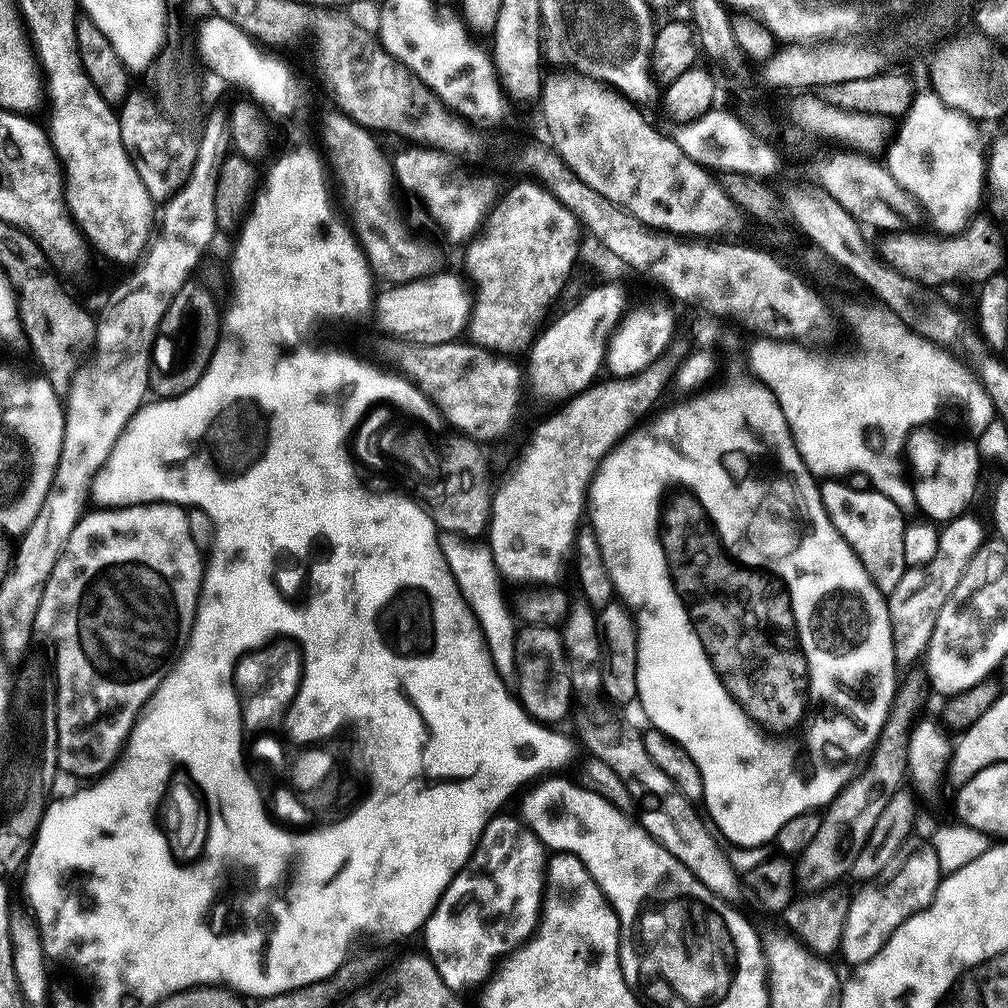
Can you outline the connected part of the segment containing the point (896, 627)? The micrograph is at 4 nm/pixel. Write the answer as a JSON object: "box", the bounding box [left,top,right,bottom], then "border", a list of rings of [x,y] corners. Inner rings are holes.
{"box":[887,514,986,668],"border":[[[972,514],[957,516],[953,520],[947,521],[939,531],[938,551],[930,563],[922,567],[908,569],[904,572],[902,579],[895,586],[894,590],[887,595],[887,612],[890,614],[891,640],[894,642],[895,654],[900,658],[901,665],[906,668],[911,667],[911,662],[916,661],[928,648],[930,635],[936,629],[938,613],[942,610],[942,605],[949,600],[950,594],[954,592],[954,587],[958,584],[958,579],[962,578],[966,566],[969,565],[970,558],[974,556],[986,539],[986,533],[981,522],[972,517]]]}

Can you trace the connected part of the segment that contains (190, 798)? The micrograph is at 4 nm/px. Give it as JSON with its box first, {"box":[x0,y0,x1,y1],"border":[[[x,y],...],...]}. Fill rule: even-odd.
{"box":[152,760,212,864],"border":[[[175,760],[168,768],[168,780],[164,780],[164,788],[152,804],[152,828],[160,832],[172,864],[204,864],[208,840],[212,840],[212,800],[208,800],[208,792],[202,791],[200,780],[192,776],[192,768],[184,760]]]}

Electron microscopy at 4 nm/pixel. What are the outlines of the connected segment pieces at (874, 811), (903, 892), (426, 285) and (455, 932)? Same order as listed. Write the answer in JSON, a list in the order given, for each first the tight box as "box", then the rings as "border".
[{"box":[798,671,926,889],"border":[[[909,671],[909,676],[899,681],[886,722],[866,763],[823,811],[822,825],[816,838],[800,854],[798,876],[807,889],[829,887],[840,881],[838,879],[842,876],[849,875],[856,856],[865,846],[884,806],[905,783],[908,776],[907,748],[910,746],[912,727],[921,715],[919,712],[924,704],[924,688],[926,692],[925,673],[914,671]]]},{"box":[839,843,942,966],"border":[[[931,843],[916,844],[903,849],[898,863],[895,865],[892,877],[884,884],[884,893],[876,896],[876,884],[864,882],[859,885],[856,896],[848,901],[848,913],[846,914],[846,930],[842,930],[842,942],[840,943],[839,955],[844,955],[849,960],[849,965],[855,966],[874,958],[882,946],[918,910],[932,901],[942,879],[942,873],[938,866],[938,854],[934,854]]]},{"box":[374,270,470,344],"border":[[[440,270],[419,280],[385,287],[385,292],[381,296],[379,293],[374,300],[379,331],[413,340],[416,344],[450,344],[459,341],[465,335],[470,315],[470,292],[465,281],[461,280]]]},{"box":[422,815,546,994],"border":[[[504,815],[493,816],[492,821],[485,826],[484,833],[473,847],[471,858],[440,895],[440,901],[422,929],[423,951],[438,970],[442,982],[446,982],[446,986],[457,994],[463,993],[463,988],[483,985],[498,962],[525,944],[534,935],[536,925],[540,922],[546,879],[546,849],[523,819]]]}]

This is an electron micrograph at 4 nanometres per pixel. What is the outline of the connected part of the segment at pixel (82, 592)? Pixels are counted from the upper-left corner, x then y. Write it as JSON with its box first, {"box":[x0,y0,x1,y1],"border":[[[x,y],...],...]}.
{"box":[36,502,206,778],"border":[[[145,502],[143,504],[132,504],[128,508],[100,508],[99,510],[85,511],[84,515],[80,517],[79,522],[74,526],[74,530],[70,530],[70,538],[66,538],[66,546],[62,550],[62,554],[58,554],[58,562],[54,562],[54,570],[50,570],[50,578],[46,578],[46,590],[42,590],[42,602],[38,602],[36,628],[40,630],[42,630],[42,628],[48,628],[49,634],[56,639],[56,656],[54,655],[54,671],[56,674],[56,766],[61,773],[69,772],[72,776],[99,778],[116,763],[116,759],[120,756],[121,752],[124,751],[124,743],[128,741],[130,730],[140,719],[140,712],[144,709],[144,703],[152,697],[154,690],[158,690],[162,678],[166,678],[168,668],[164,666],[156,668],[156,663],[158,663],[163,656],[170,655],[169,657],[171,657],[177,650],[183,649],[184,645],[188,643],[188,635],[192,632],[194,618],[196,617],[196,607],[200,601],[200,587],[204,581],[204,566],[206,560],[202,555],[202,550],[196,545],[194,538],[190,536],[190,522],[188,521],[187,511],[178,504],[155,503],[156,504]]]}

